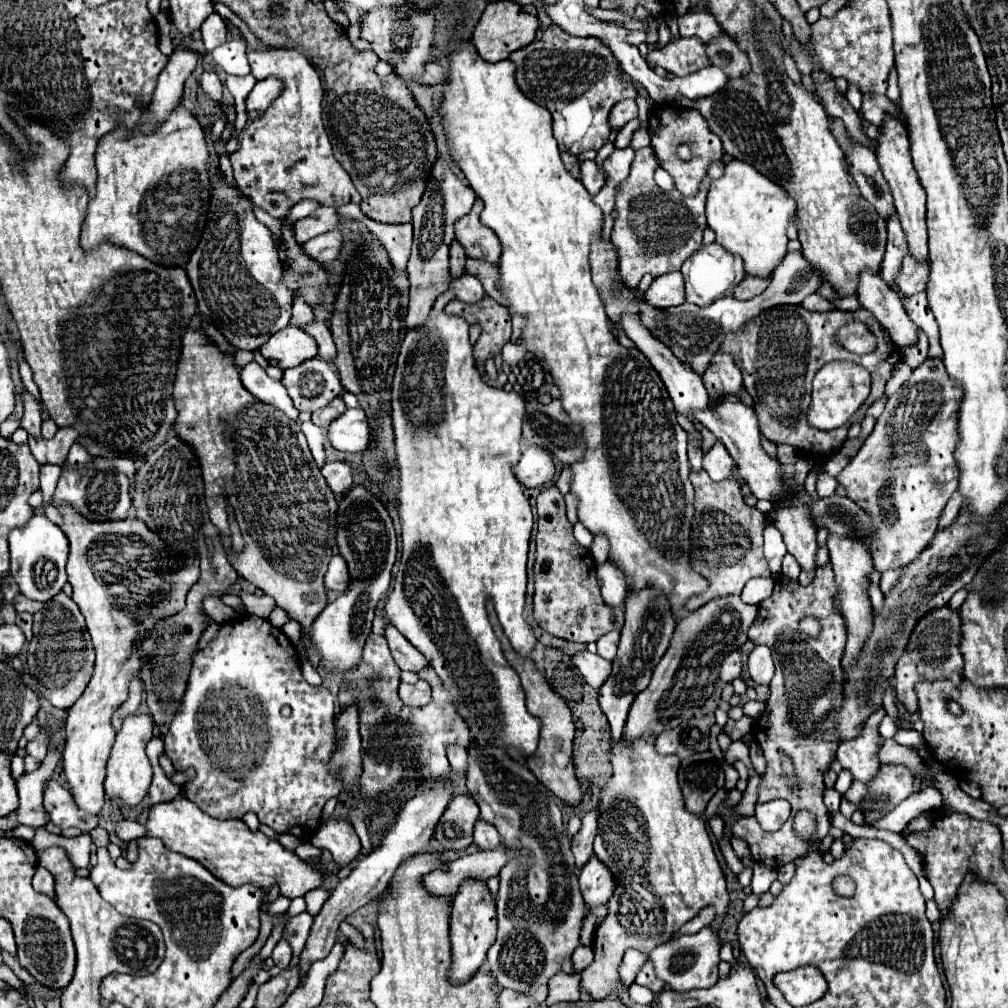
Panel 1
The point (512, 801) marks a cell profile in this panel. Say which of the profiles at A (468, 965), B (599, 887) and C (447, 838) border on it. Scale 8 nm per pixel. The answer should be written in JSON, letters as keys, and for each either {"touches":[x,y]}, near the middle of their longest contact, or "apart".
{"A":{"touches":[496,929]},"B":{"touches":[580,892]},"C":{"touches":[476,803]}}

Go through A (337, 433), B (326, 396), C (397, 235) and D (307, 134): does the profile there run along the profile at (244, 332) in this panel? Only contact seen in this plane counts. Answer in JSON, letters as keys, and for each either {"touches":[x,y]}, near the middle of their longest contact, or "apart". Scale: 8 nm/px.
{"A":"apart","B":"apart","C":"apart","D":{"touches":[245,194]}}

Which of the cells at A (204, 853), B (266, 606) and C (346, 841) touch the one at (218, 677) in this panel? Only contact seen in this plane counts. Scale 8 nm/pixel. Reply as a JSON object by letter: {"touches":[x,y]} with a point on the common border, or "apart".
{"A":{"touches":[207,813]},"B":{"touches":[257,616]},"C":{"touches":[314,833]}}

